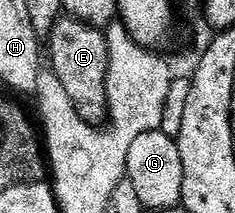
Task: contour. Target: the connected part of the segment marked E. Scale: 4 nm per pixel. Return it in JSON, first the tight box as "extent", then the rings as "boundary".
{"extent":[50,16,110,124],"boundary":[[[64,16],[53,27],[50,37],[50,66],[59,77],[68,95],[86,121],[100,124],[109,113],[108,72],[110,69],[110,49],[103,29],[75,16]]]}

